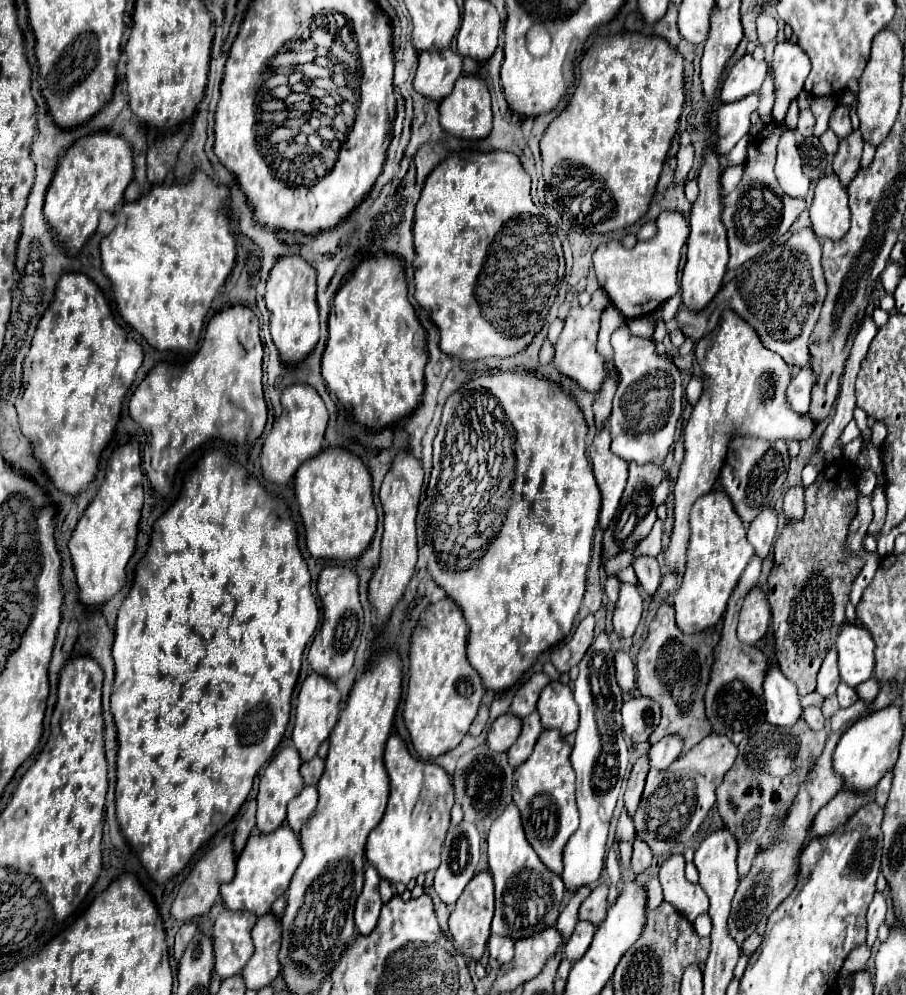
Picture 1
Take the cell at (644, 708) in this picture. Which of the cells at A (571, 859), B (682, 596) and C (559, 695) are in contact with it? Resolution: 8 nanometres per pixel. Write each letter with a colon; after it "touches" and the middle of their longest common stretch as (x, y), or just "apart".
A: touches (621, 721)
B: apart
C: apart

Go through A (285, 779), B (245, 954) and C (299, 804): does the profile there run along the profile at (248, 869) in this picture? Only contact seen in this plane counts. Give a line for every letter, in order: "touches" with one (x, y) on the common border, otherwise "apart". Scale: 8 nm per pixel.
A: touches (269, 832)
B: touches (242, 910)
C: touches (291, 828)

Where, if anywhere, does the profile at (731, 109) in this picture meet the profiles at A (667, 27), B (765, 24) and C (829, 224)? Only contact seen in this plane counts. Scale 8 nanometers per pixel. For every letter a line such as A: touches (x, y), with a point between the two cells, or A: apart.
A: apart
B: apart
C: apart

